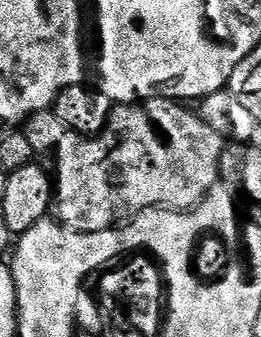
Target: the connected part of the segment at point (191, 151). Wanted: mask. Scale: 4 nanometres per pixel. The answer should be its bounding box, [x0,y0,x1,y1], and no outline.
[22,98,226,234]

